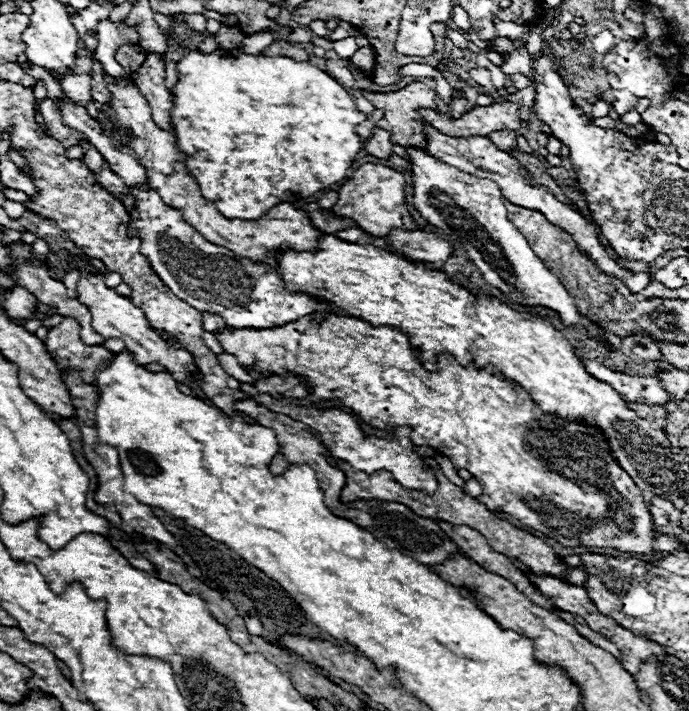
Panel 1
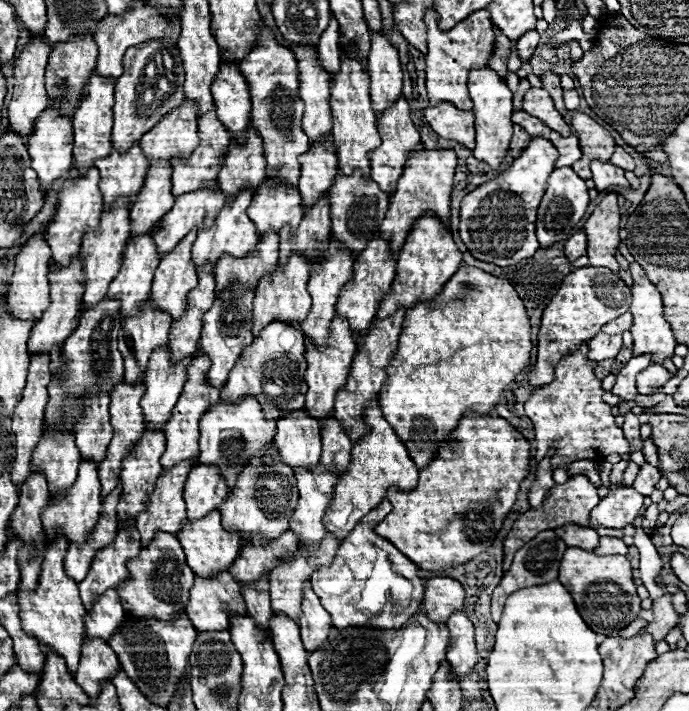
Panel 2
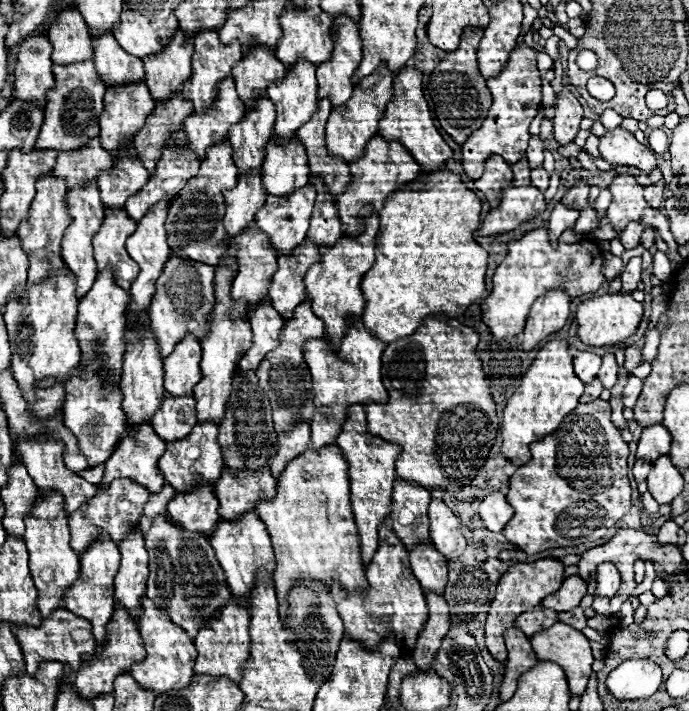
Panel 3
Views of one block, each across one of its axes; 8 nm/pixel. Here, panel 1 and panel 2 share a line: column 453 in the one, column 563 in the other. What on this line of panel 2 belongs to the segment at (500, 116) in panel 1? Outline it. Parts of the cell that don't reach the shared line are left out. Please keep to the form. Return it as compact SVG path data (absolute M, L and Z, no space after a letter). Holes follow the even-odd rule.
M530 88L530 90L526 90L522 108L530 116L536 116L538 120L542 120L550 130L556 130L562 136L570 136L572 134L570 124L566 124L566 120L562 118L562 114L554 108L552 98L548 96L546 90L542 90L542 88Z

